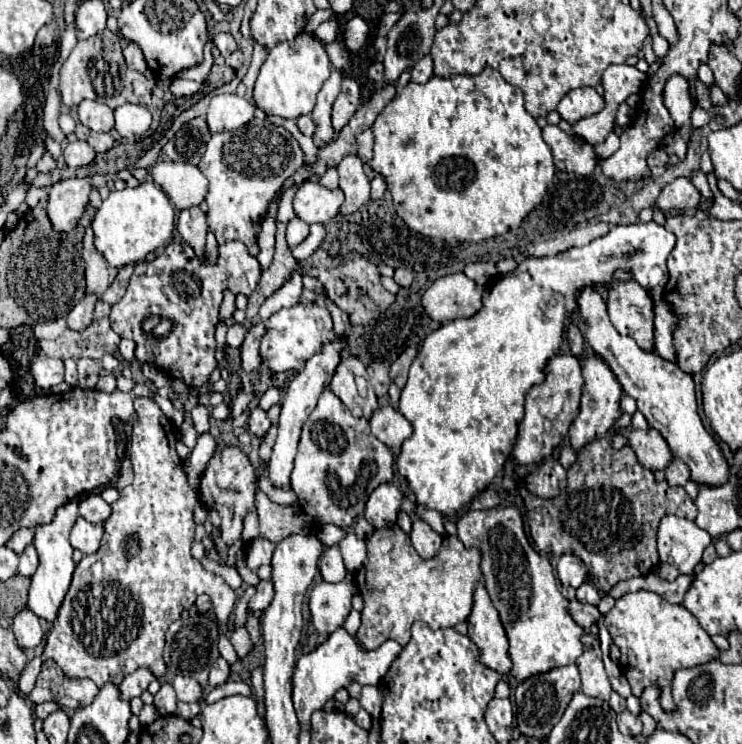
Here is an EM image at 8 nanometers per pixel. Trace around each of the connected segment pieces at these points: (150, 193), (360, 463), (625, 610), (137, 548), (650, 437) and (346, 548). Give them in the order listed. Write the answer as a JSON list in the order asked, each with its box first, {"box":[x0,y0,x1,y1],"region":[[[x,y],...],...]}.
[{"box":[92,182,174,268],"region":[[[144,182],[136,188],[114,190],[102,202],[92,220],[94,230],[94,246],[106,258],[110,266],[122,268],[126,264],[142,262],[150,252],[162,250],[172,240],[174,230],[174,208],[166,196],[166,192],[154,184]]]},{"box":[290,388,394,528],"region":[[[326,388],[318,406],[302,426],[290,482],[302,510],[310,514],[316,524],[336,524],[346,528],[364,512],[370,490],[392,480],[392,466],[394,458],[390,448],[370,434],[368,420],[354,418],[340,398]]]},{"box":[606,592,718,712],"region":[[[632,592],[616,600],[614,608],[606,614],[606,628],[612,642],[620,648],[620,670],[632,686],[632,694],[640,696],[652,682],[660,684],[664,690],[660,694],[660,704],[666,712],[674,712],[674,698],[670,694],[670,680],[674,670],[692,668],[718,658],[718,650],[710,636],[702,630],[698,620],[682,606],[666,602],[656,592]]]},{"box":[44,398,236,688],"region":[[[136,398],[136,400],[134,400],[134,408],[136,408],[136,420],[134,420],[134,424],[132,424],[134,430],[132,430],[132,446],[130,446],[130,462],[132,462],[132,466],[134,466],[134,482],[132,482],[130,486],[126,486],[126,488],[120,492],[120,498],[112,504],[112,516],[104,522],[104,530],[106,530],[106,532],[104,532],[100,550],[98,550],[96,554],[84,556],[84,558],[78,562],[78,566],[76,566],[76,570],[74,570],[73,573],[70,590],[68,590],[68,594],[66,594],[62,606],[60,606],[58,618],[56,618],[54,624],[52,624],[52,630],[50,630],[50,634],[48,634],[46,648],[44,648],[44,654],[46,654],[48,658],[52,658],[52,660],[64,670],[64,674],[66,674],[68,678],[90,678],[90,680],[96,682],[98,688],[104,686],[106,682],[120,684],[120,682],[124,680],[124,676],[132,674],[132,672],[138,670],[138,668],[148,668],[148,670],[152,670],[152,674],[154,674],[156,678],[160,678],[160,676],[164,674],[164,670],[166,670],[166,664],[164,664],[164,660],[162,660],[164,634],[166,634],[168,626],[170,626],[174,620],[180,618],[180,612],[182,612],[186,606],[192,606],[192,604],[194,604],[196,596],[208,594],[208,596],[212,596],[212,600],[214,600],[214,608],[230,608],[230,612],[232,612],[234,602],[236,602],[236,594],[234,594],[234,590],[224,582],[224,578],[218,576],[218,574],[206,572],[206,570],[200,566],[200,562],[198,562],[196,558],[192,558],[192,554],[190,554],[190,546],[192,546],[192,540],[194,540],[194,526],[196,526],[196,524],[194,524],[194,518],[192,518],[192,510],[194,510],[194,504],[196,504],[198,496],[196,496],[196,492],[188,486],[188,480],[186,480],[186,476],[184,476],[184,472],[182,472],[180,458],[178,458],[178,454],[176,454],[176,450],[174,450],[176,440],[174,440],[172,434],[170,434],[172,430],[166,430],[166,432],[164,432],[164,430],[158,430],[160,424],[166,426],[166,424],[170,424],[170,422],[166,420],[166,416],[162,414],[160,406],[158,406],[152,398]]]},{"box":[626,428,672,470],"region":[[[654,428],[630,430],[626,438],[628,438],[628,446],[638,456],[638,462],[650,470],[664,470],[672,460],[672,452],[666,440]]]},{"box":[338,532,366,572],"region":[[[348,532],[340,542],[338,548],[344,556],[344,562],[350,572],[360,570],[366,564],[366,544],[362,538],[358,538],[354,532]]]}]

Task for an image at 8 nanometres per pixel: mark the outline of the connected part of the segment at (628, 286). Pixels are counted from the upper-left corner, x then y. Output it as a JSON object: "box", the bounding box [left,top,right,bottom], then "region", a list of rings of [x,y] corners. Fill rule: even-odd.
{"box":[608,270,654,352],"region":[[[616,270],[612,282],[608,286],[608,314],[610,322],[620,334],[628,334],[636,340],[636,344],[646,350],[654,352],[654,300],[646,288],[642,288],[630,270]]]}

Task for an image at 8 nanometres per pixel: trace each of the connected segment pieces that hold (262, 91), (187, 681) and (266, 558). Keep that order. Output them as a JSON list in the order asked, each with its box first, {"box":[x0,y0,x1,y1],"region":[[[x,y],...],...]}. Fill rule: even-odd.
[{"box":[254,32,332,118],"region":[[[302,32],[290,42],[286,40],[276,44],[262,64],[254,86],[256,106],[266,114],[276,114],[282,118],[300,118],[304,114],[310,114],[316,106],[318,90],[330,76],[330,68],[332,64],[328,60],[324,44],[314,34]]]},{"box":[172,676,202,702],"region":[[[176,676],[172,686],[174,686],[176,696],[178,696],[180,702],[196,702],[196,700],[202,698],[200,684],[190,676]]]},{"box":[246,536,274,572],"region":[[[258,536],[246,544],[246,566],[252,572],[258,572],[260,566],[270,564],[270,554],[274,552],[274,542]]]}]

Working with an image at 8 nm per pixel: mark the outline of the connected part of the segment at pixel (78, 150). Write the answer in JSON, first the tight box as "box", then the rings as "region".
{"box":[64,142,96,166],"region":[[[70,142],[66,148],[64,148],[64,160],[68,166],[86,166],[94,160],[96,152],[92,150],[92,146],[88,142]]]}

